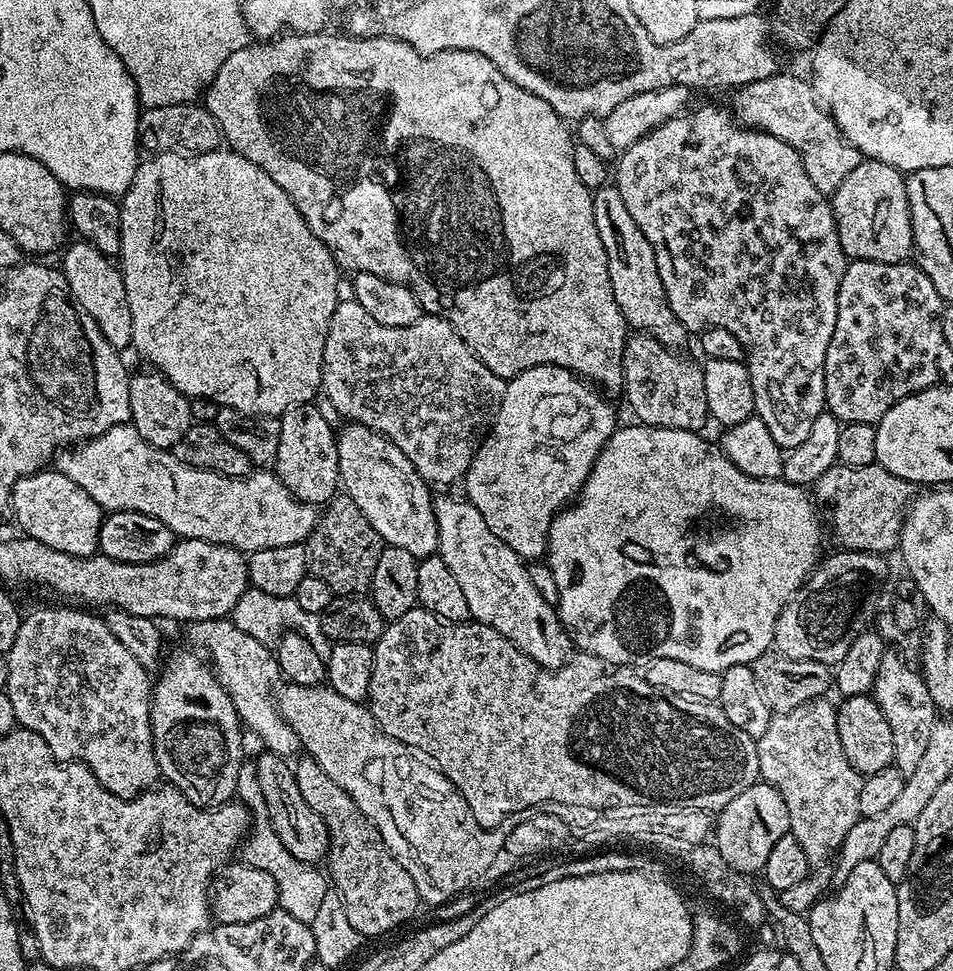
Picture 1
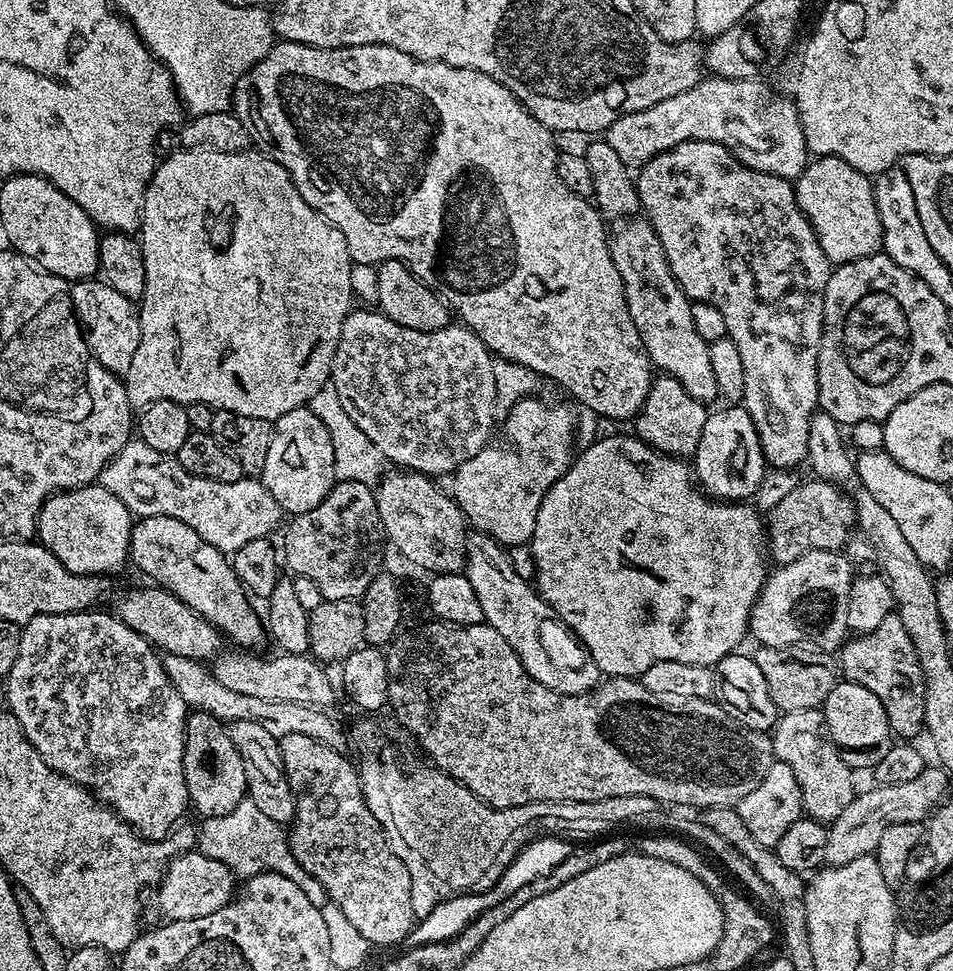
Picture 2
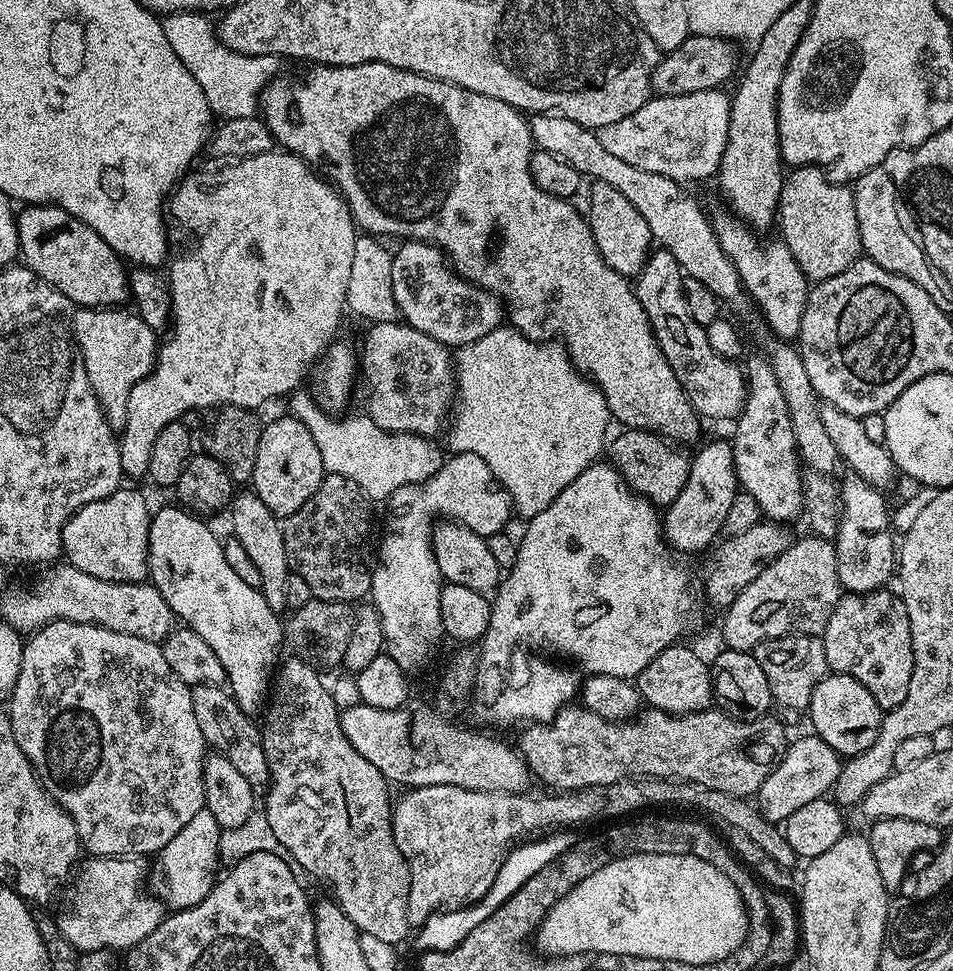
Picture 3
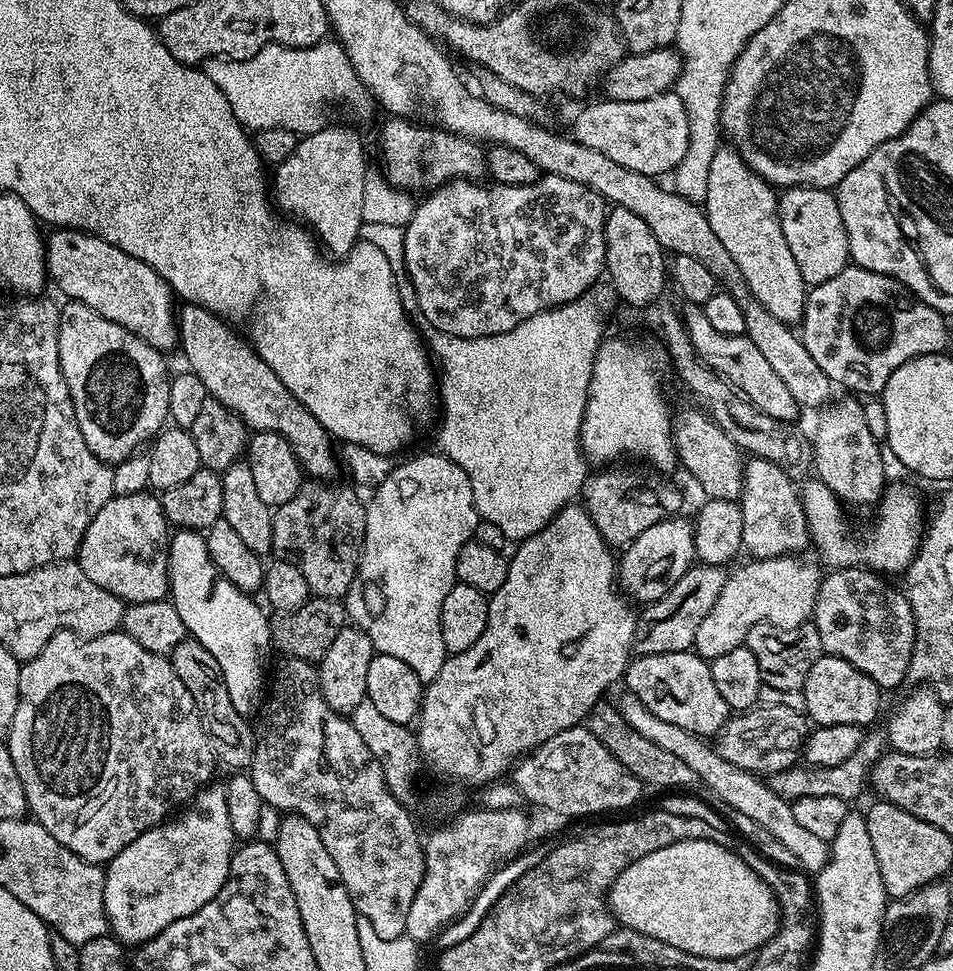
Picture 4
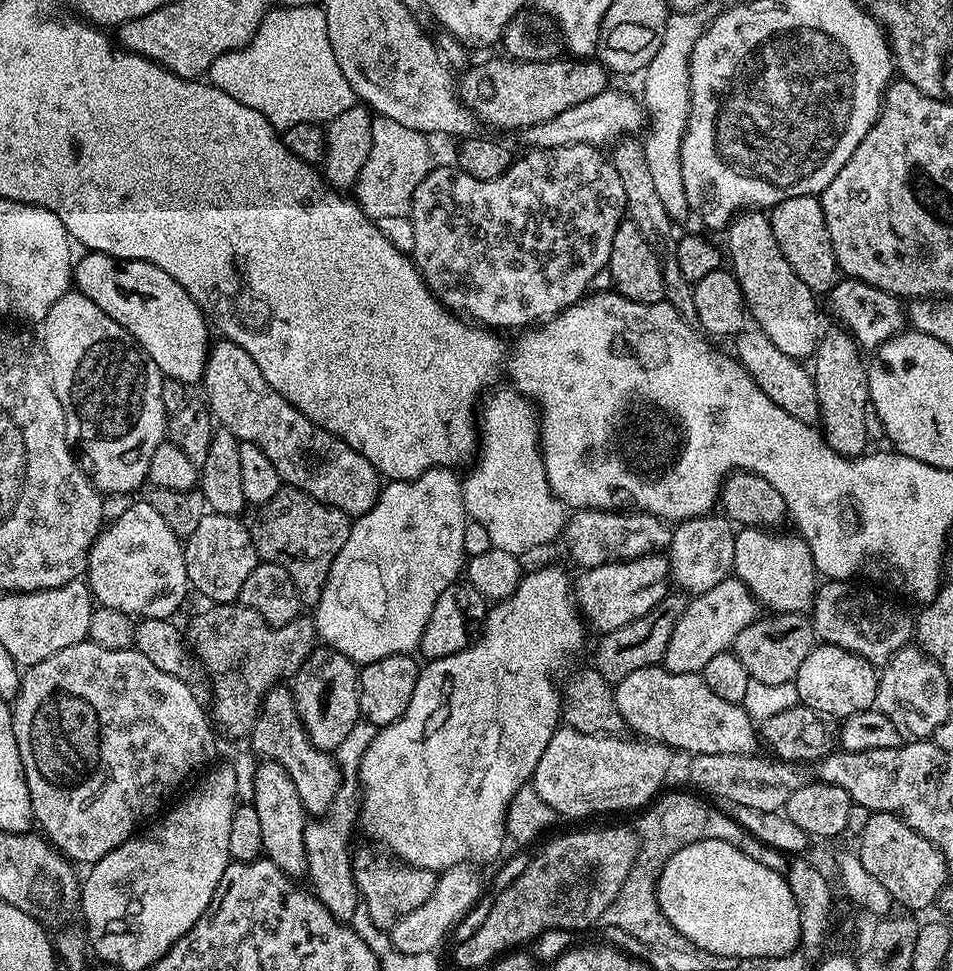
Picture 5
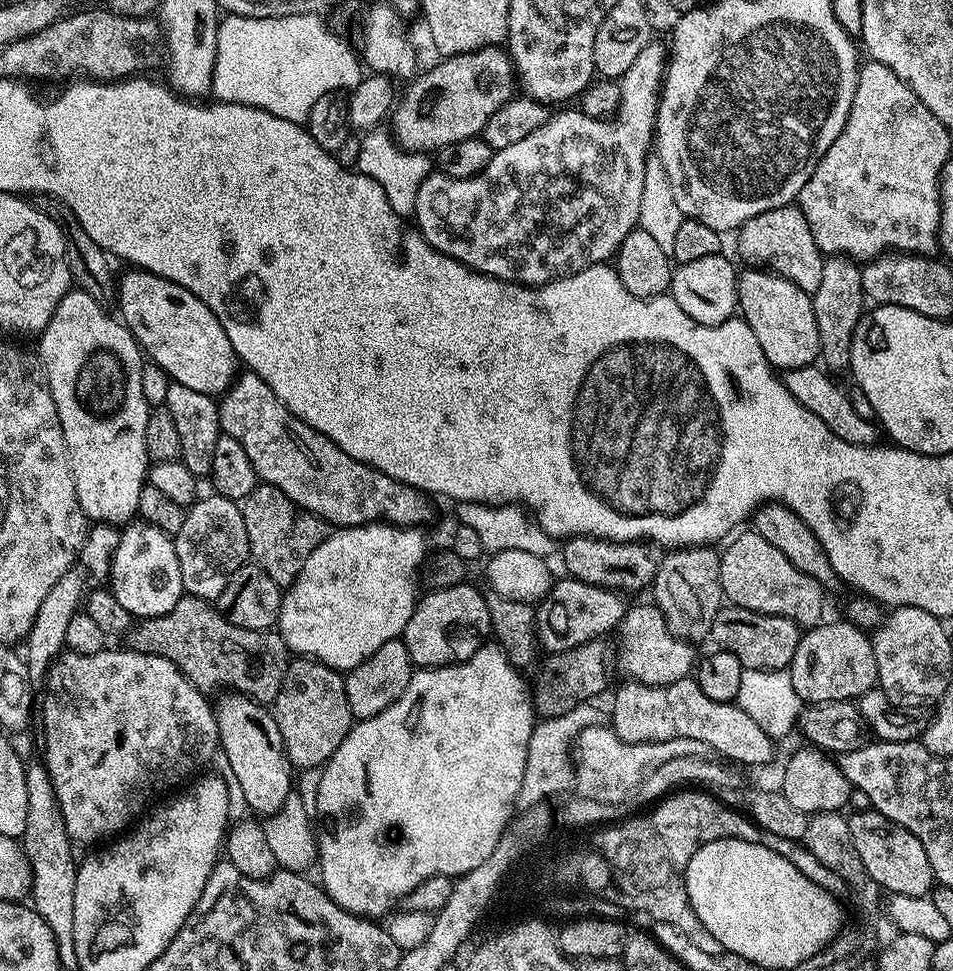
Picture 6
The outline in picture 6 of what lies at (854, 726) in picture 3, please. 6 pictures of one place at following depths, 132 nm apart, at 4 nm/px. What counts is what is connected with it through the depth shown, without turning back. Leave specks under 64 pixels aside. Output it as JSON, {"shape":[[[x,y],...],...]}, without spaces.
{"shape":[[[840,618],[833,624],[821,622],[814,628],[809,628],[803,633],[798,642],[798,650],[794,650],[794,658],[790,665],[794,690],[798,690],[801,701],[805,705],[834,702],[835,700],[855,701],[866,690],[877,687],[876,659],[869,633],[865,629],[857,628],[848,623],[847,619]]]}

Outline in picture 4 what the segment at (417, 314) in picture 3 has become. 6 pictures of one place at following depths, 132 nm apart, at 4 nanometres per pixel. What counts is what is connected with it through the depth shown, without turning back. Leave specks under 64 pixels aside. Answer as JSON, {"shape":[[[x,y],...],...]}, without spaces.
{"shape":[[[541,175],[539,180],[530,182],[526,186],[506,186],[495,182],[486,185],[484,182],[473,182],[468,178],[449,180],[441,188],[435,189],[423,197],[421,204],[417,203],[412,209],[412,216],[404,230],[404,268],[408,271],[408,280],[412,283],[412,292],[416,295],[416,304],[424,315],[424,320],[429,329],[437,332],[445,332],[448,336],[461,336],[462,338],[478,338],[490,334],[502,334],[506,330],[514,330],[526,318],[534,314],[544,312],[547,308],[557,308],[559,304],[569,304],[584,295],[593,284],[597,283],[605,275],[604,255],[604,223],[608,217],[610,208],[600,193],[590,186],[584,186],[582,182],[576,182],[570,178],[561,176]]]}

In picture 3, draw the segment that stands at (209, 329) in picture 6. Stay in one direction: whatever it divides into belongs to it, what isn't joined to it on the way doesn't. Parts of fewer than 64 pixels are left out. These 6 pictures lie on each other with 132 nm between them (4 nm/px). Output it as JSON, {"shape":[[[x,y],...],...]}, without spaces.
{"shape":[[[34,204],[19,209],[16,229],[23,263],[50,282],[50,286],[66,294],[73,305],[111,308],[123,305],[129,299],[125,261],[110,246],[106,246],[106,242],[102,242],[102,238],[98,238],[98,234],[94,234],[86,222],[52,204]]]}

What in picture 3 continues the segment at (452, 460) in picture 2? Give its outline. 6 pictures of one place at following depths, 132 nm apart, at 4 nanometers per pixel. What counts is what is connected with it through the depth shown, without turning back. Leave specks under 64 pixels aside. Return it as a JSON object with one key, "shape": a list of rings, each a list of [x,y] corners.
{"shape":[[[400,322],[373,323],[372,328],[364,336],[364,349],[359,349],[358,364],[362,369],[362,384],[368,387],[368,397],[364,404],[366,415],[384,431],[401,432],[402,434],[422,435],[431,438],[439,437],[446,428],[450,409],[454,404],[456,390],[456,373],[454,371],[454,356],[448,345],[440,344],[430,338],[425,332],[414,330],[410,325]]]}

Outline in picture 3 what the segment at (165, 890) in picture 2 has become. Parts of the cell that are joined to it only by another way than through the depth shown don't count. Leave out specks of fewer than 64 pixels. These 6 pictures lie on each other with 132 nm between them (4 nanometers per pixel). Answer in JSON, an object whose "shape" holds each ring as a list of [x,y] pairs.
{"shape":[[[92,856],[79,865],[75,873],[76,880],[76,908],[69,912],[59,913],[58,919],[62,934],[66,934],[69,942],[79,953],[102,950],[127,950],[142,942],[146,934],[150,934],[164,921],[166,905],[151,891],[144,889],[145,861],[138,856]]]}

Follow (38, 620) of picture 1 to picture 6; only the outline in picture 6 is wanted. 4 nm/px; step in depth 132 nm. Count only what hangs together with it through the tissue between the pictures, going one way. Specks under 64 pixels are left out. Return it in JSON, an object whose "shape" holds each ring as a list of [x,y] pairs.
{"shape":[[[72,654],[61,655],[59,659],[53,663],[46,677],[46,691],[43,693],[45,696],[44,756],[42,755],[42,763],[44,767],[48,769],[48,777],[52,780],[54,794],[60,803],[62,818],[66,822],[68,835],[76,842],[100,840],[103,836],[112,838],[117,834],[123,833],[125,829],[145,811],[143,808],[146,807],[159,792],[164,792],[167,788],[177,787],[176,789],[179,789],[181,785],[185,783],[183,780],[186,779],[187,776],[193,775],[192,777],[195,777],[197,773],[201,771],[199,768],[202,767],[204,763],[207,765],[220,747],[220,735],[218,734],[218,726],[216,725],[216,714],[213,705],[211,703],[208,705],[209,697],[205,695],[205,693],[197,690],[197,688],[166,658],[162,658],[161,656],[145,656],[143,654],[127,655],[128,656],[107,656],[107,654],[101,654],[87,657],[87,659],[83,661],[84,672],[88,675],[88,681],[85,682],[84,688],[76,688],[76,663],[78,663],[78,660],[77,657]]]}

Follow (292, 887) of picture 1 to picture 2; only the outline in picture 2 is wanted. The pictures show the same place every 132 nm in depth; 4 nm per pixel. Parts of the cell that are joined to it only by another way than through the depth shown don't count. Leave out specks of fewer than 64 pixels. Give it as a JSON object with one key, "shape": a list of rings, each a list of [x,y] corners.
{"shape":[[[245,798],[228,815],[205,817],[199,825],[197,849],[208,858],[222,862],[238,878],[257,876],[262,872],[282,874],[290,878],[306,893],[314,906],[323,908],[329,903],[325,888],[313,875],[306,874],[301,864],[289,850],[287,831],[281,824],[267,817],[252,800]]]}

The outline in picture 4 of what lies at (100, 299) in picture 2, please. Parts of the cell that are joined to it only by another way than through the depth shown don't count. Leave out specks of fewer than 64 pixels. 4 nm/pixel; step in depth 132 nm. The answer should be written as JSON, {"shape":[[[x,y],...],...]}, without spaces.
{"shape":[[[68,302],[65,305],[60,308],[58,358],[62,366],[62,378],[66,378],[66,386],[70,390],[78,430],[82,430],[86,446],[90,446],[98,459],[115,466],[137,455],[165,427],[168,420],[170,371],[164,365],[162,353],[142,342],[142,338],[130,334],[130,330],[102,318],[102,314],[90,310],[90,306],[85,304]]]}

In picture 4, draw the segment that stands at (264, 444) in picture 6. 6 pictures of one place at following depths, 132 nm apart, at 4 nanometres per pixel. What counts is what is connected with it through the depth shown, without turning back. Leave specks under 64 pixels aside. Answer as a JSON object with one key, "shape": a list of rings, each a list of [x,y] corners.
{"shape":[[[185,303],[183,307],[184,309],[181,312],[179,309],[178,312],[178,348],[179,351],[184,351],[190,371],[198,378],[202,378],[202,386],[206,386],[209,397],[222,402],[222,406],[238,414],[240,421],[247,424],[253,433],[273,432],[286,438],[286,442],[290,442],[294,454],[300,459],[301,469],[309,477],[325,482],[331,481],[335,477],[332,475],[336,472],[336,462],[338,466],[338,452],[336,448],[332,449],[333,437],[328,435],[327,430],[318,422],[318,418],[314,418],[310,410],[306,410],[292,397],[290,390],[282,386],[278,374],[274,374],[274,370],[270,370],[270,366],[266,366],[266,362],[262,362],[262,358],[257,356],[251,343],[247,339],[239,340],[221,317],[197,304]]]}

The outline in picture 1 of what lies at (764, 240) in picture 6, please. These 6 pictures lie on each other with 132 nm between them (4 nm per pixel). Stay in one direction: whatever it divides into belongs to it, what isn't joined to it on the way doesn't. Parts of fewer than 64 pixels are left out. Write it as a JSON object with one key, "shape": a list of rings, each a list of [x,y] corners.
{"shape":[[[861,159],[842,186],[831,193],[832,213],[838,226],[838,238],[849,261],[873,260],[887,264],[905,263],[913,255],[912,219],[906,198],[906,176],[886,162]]]}

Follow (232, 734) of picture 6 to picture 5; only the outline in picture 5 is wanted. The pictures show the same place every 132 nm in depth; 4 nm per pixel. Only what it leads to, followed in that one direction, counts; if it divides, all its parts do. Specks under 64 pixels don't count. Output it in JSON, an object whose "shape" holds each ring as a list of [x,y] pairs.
{"shape":[[[264,760],[252,776],[252,797],[250,803],[258,810],[258,823],[262,826],[262,846],[264,856],[278,870],[293,878],[300,878],[307,873],[306,844],[303,831],[310,821],[309,813],[304,811],[304,803],[298,794],[291,774],[276,760]]]}

